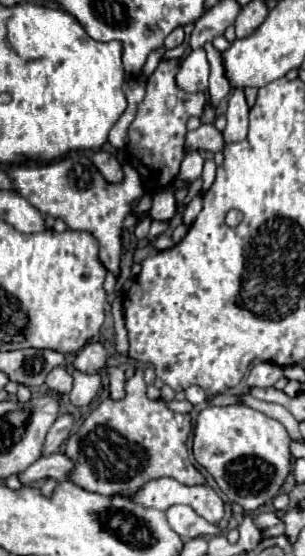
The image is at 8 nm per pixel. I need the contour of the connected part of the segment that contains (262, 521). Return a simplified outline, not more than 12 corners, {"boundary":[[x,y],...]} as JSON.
{"boundary":[[277,512],[255,514],[257,528],[279,524]]}

